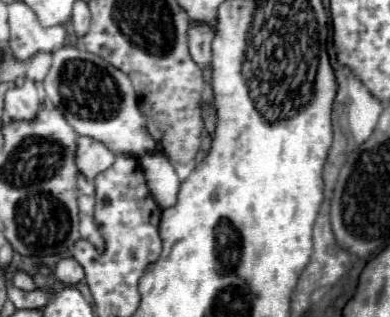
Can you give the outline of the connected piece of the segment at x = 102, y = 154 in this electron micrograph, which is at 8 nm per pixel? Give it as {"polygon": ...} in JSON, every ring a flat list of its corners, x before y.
{"polygon":[[77,138,77,152,75,152,75,164,79,172,93,182,95,176,103,170,107,170,115,160,115,154,101,146,101,142,93,138]]}

